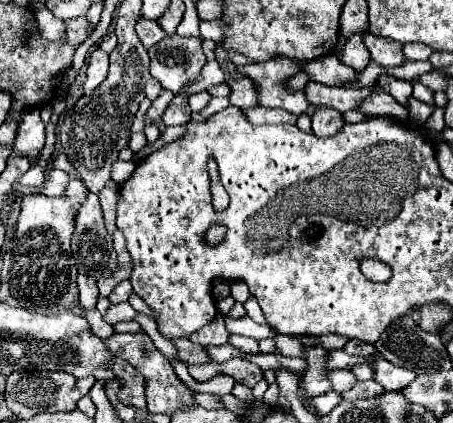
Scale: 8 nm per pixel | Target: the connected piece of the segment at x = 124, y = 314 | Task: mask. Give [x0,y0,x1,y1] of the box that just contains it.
[104,302,136,324]

